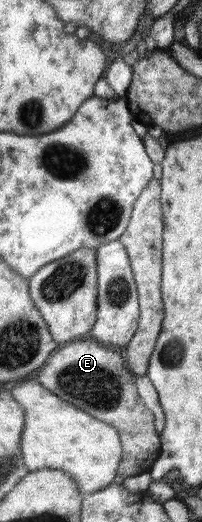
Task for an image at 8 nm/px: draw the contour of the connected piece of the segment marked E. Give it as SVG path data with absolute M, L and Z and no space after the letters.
M84 338L73 341L71 344L59 346L39 369L39 374L33 376L39 384L42 384L49 392L59 398L85 410L87 414L109 423L119 433L122 444L121 460L117 469L119 476L135 476L147 472L158 457L161 448L160 435L154 427L155 417L151 410L139 397L135 386L135 376L126 366L124 358L118 348L105 346L97 341L89 341Z

